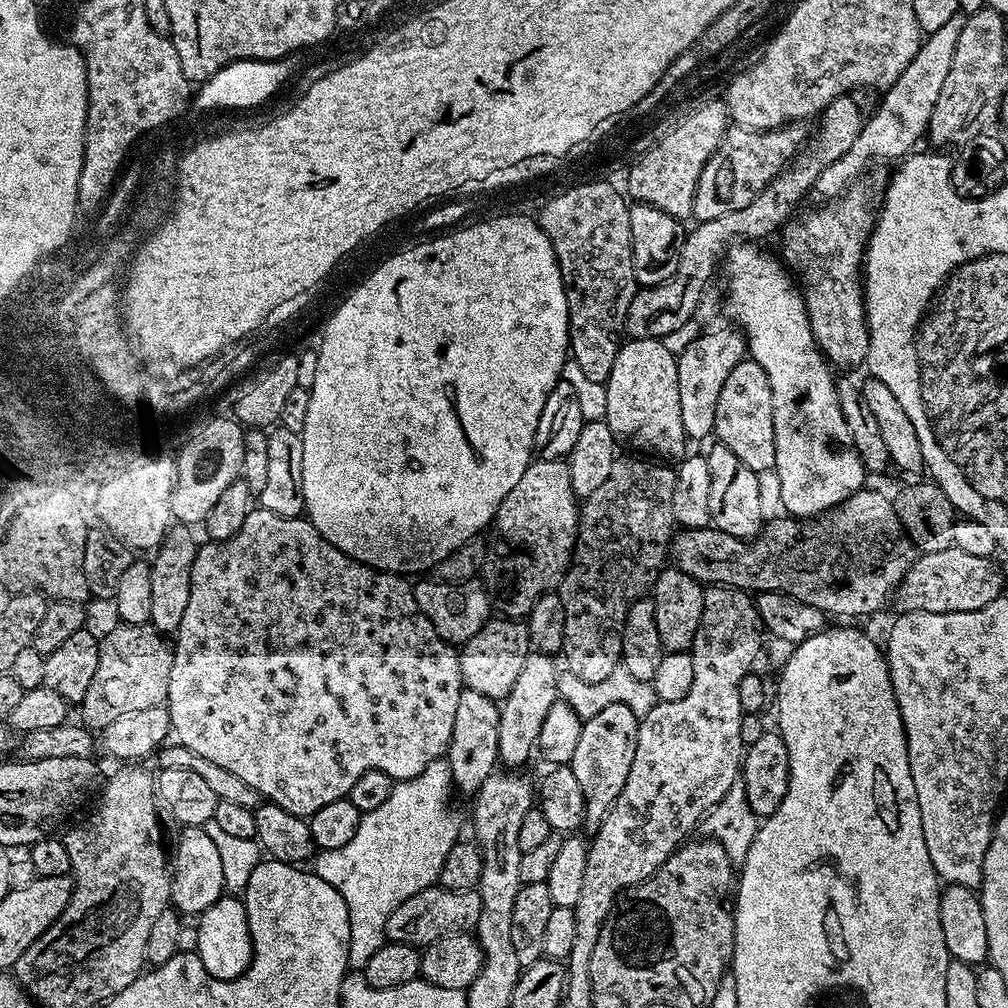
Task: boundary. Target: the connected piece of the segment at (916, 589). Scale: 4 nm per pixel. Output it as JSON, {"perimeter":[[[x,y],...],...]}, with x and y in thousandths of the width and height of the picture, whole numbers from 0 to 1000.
{"perimeter":[[[947,542],[910,551],[899,573],[889,582],[888,606],[938,609],[974,605],[974,601],[982,601],[997,586],[996,567],[988,558],[983,552],[969,554],[967,550],[957,550]]]}

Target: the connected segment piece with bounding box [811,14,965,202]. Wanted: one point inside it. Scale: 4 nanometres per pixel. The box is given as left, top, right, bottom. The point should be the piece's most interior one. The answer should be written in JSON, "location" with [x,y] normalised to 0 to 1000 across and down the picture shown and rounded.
{"location":[894,119]}

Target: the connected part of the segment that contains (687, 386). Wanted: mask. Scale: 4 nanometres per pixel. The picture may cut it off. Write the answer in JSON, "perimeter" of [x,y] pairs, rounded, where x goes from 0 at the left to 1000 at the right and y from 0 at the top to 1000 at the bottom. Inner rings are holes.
{"perimeter":[[[714,323],[695,328],[693,333],[673,350],[674,406],[677,411],[678,426],[684,438],[698,437],[709,430],[708,411],[712,408],[712,391],[724,372],[723,365],[714,365]]]}

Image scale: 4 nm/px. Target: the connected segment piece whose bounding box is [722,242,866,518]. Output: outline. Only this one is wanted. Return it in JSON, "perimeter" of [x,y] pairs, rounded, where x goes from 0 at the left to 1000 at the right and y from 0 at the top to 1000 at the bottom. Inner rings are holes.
{"perimeter":[[[727,241],[721,247],[716,258],[716,270],[722,273],[722,291],[717,291],[716,302],[719,307],[722,305],[722,313],[727,317],[723,318],[738,330],[738,336],[742,338],[741,352],[748,359],[752,359],[752,363],[756,363],[756,367],[760,367],[760,375],[764,375],[764,391],[768,399],[768,438],[770,439],[770,462],[768,466],[772,470],[772,478],[776,478],[776,498],[780,502],[782,511],[787,514],[809,514],[817,511],[824,504],[830,504],[836,496],[843,494],[848,488],[858,483],[859,469],[851,454],[851,446],[847,446],[847,442],[843,438],[843,427],[839,427],[839,415],[835,415],[835,403],[831,403],[831,387],[829,386],[826,366],[817,356],[817,350],[813,348],[808,331],[804,327],[804,315],[798,303],[798,292],[794,289],[786,271],[771,255],[770,258],[764,251],[757,250],[754,244],[749,241]]]}

